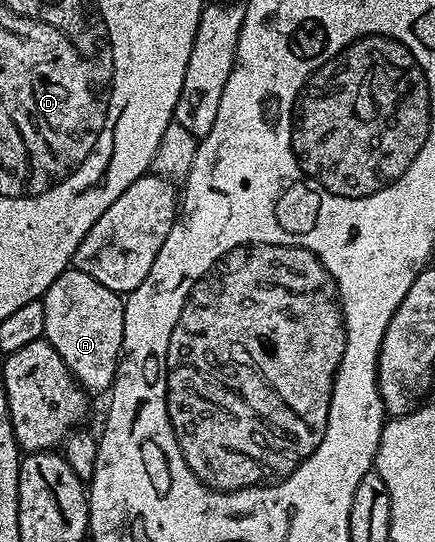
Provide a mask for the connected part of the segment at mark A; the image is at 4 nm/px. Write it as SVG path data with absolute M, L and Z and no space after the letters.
M68 268L53 280L41 301L45 314L42 337L65 360L71 375L88 392L110 391L123 353L124 299L105 284L97 284L93 276Z

